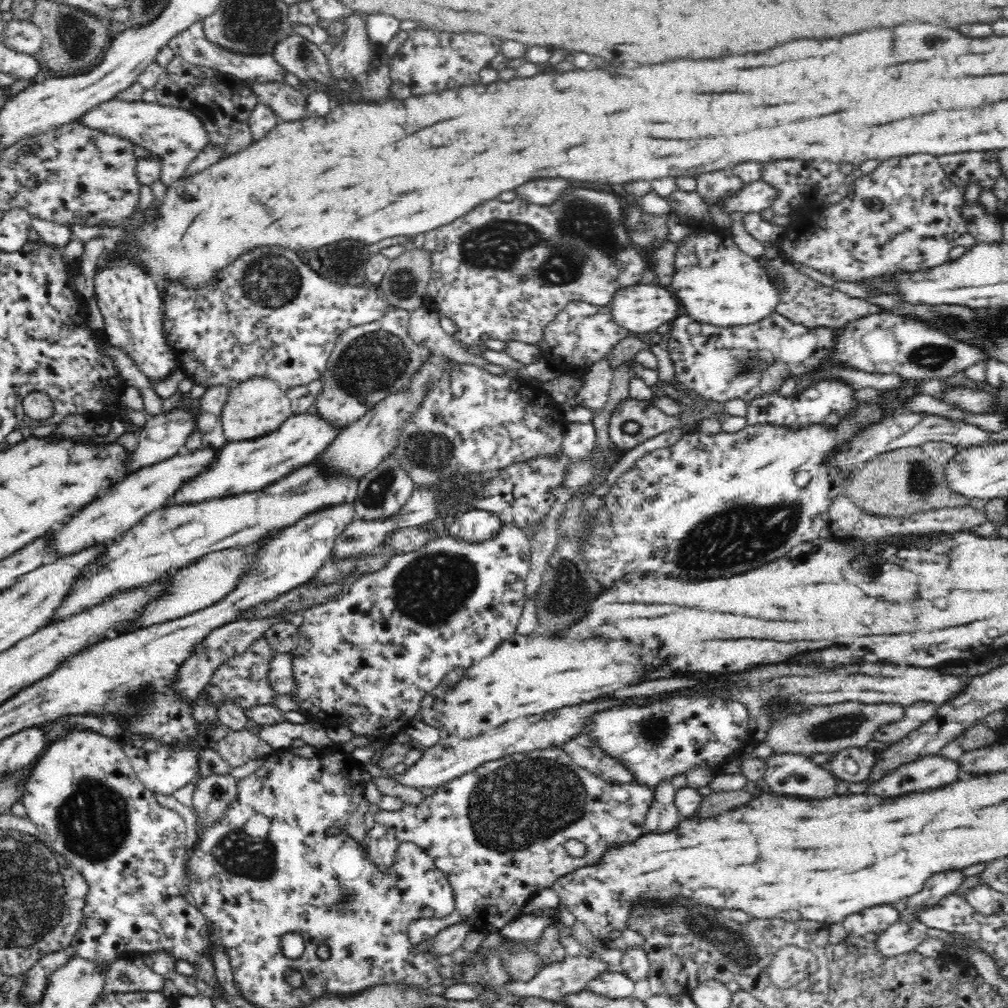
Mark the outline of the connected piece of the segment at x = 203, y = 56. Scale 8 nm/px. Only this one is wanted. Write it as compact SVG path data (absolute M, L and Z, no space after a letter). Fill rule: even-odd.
M201 21L195 22L182 32L178 32L174 38L170 39L168 45L176 55L181 56L186 62L196 66L214 68L238 81L285 82L283 76L287 71L273 59L272 54L248 56L222 48L205 37Z

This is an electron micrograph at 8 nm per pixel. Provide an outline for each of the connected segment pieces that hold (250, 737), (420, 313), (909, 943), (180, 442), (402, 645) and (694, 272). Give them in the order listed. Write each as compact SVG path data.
M255 729L230 731L224 738L215 742L213 747L232 768L236 768L255 758L254 752L259 739Z
M422 306L409 313L407 332L411 340L418 346L430 350L434 357L448 357L452 363L474 364L484 368L489 374L504 375L502 366L488 363L476 351L470 351L452 335L444 332L440 324L440 315Z
M920 920L896 921L876 939L876 949L883 958L894 958L914 951L928 936L928 927Z
M176 408L165 413L147 418L147 421L136 433L137 445L134 452L128 454L127 474L132 474L140 468L152 466L176 455L178 448L186 444L187 436L194 430L197 413Z
M514 523L505 524L496 536L484 542L469 543L446 534L439 539L428 541L418 550L404 554L390 554L388 562L376 572L366 573L358 578L348 581L342 586L342 590L332 596L328 602L318 604L314 608L300 613L303 622L299 626L298 644L292 655L292 669L294 669L294 683L296 692L290 697L297 702L298 711L302 714L322 723L326 728L348 726L355 735L368 737L374 741L387 739L402 729L408 720L419 712L422 699L435 689L446 674L454 668L467 669L490 656L503 642L516 634L516 626L523 612L525 601L525 578L530 572L531 550L528 533Z
M710 230L677 243L675 272L668 289L676 295L683 312L704 324L742 326L756 324L770 316L780 292L759 259L746 254L732 240L732 233L716 234Z

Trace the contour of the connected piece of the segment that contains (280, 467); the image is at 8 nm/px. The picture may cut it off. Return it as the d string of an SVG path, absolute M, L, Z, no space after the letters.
M313 410L304 414L293 414L278 430L252 440L226 443L217 452L208 470L188 480L174 493L165 506L176 504L198 504L212 498L238 496L256 492L282 480L294 470L310 465L322 451L339 436L342 428L332 426Z

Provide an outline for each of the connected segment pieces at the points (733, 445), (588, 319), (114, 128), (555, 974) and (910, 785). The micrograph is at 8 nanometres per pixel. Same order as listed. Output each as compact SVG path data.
M902 378L902 380L906 382L905 386L896 390L881 392L883 398L885 398L882 405L876 407L872 403L860 403L856 409L848 412L838 422L838 426L834 426L834 428L829 428L826 422L821 424L806 424L806 426L800 426L800 428L790 428L789 426L776 424L748 424L742 430L735 433L722 431L714 435L706 435L706 433L701 432L688 432L682 435L681 439L675 441L672 446L658 448L646 453L634 462L634 466L630 470L624 472L622 476L618 476L610 491L603 496L604 506L598 510L595 516L588 517L587 515L584 516L584 514L579 516L577 546L588 570L606 588L610 588L616 580L624 578L626 574L636 574L636 572L638 574L656 574L656 572L662 572L662 574L670 574L672 578L678 578L678 580L688 580L688 578L690 580L730 578L730 576L754 570L758 566L764 566L764 564L768 564L768 562L772 562L772 560L788 554L790 548L794 548L794 546L798 546L802 542L810 542L810 540L819 538L818 534L820 534L820 530L827 526L829 504L834 497L846 494L846 480L848 480L846 475L842 475L836 467L832 467L828 463L827 458L831 455L831 450L837 449L844 443L847 443L847 440L852 438L852 435L863 431L863 428L869 424L879 423L890 415L904 412L904 404L912 396L920 394L916 392L916 386L913 385L921 383L924 380L907 380L906 378Z
M569 302L546 328L544 340L537 344L542 360L554 367L559 375L580 376L582 379L590 368L606 359L620 340L632 336L612 318L609 306L596 306L587 302Z
M112 99L85 112L79 119L88 128L132 141L146 148L161 164L161 181L168 188L185 176L187 166L209 144L202 121L189 110L160 106L152 101L124 101Z
M568 955L562 962L542 967L532 980L506 982L503 992L560 1001L564 996L580 993L589 980L594 980L604 971L610 971L610 967L598 959Z
M926 755L888 771L880 780L870 784L868 792L878 796L900 796L940 788L958 778L963 778L958 762L942 755Z

